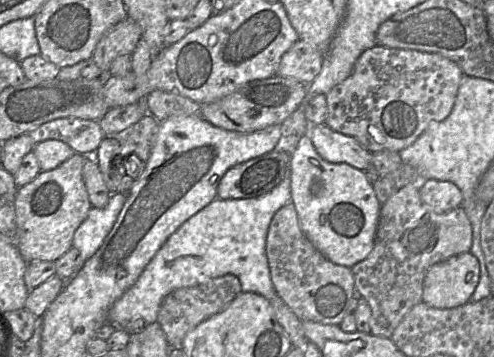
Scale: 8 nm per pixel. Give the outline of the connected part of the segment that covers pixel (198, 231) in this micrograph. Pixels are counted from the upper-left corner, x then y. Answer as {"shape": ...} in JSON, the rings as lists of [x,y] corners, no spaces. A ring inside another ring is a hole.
{"shape":[[[290,168],[278,185],[256,198],[220,199],[216,197],[170,235],[135,284],[112,305],[108,314],[108,322],[113,324],[116,330],[122,329],[130,321],[137,319],[143,319],[146,325],[157,322],[161,301],[170,292],[179,288],[193,287],[227,274],[232,274],[239,279],[243,292],[253,292],[267,300],[272,299],[277,293],[270,278],[266,238],[273,216],[281,207],[290,202],[292,202]]]}

